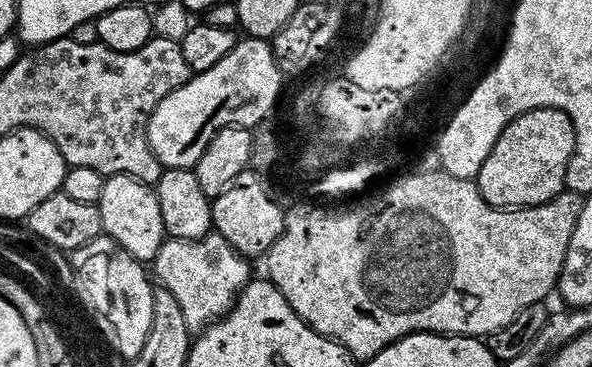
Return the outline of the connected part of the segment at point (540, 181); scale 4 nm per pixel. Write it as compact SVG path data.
M535 107L510 121L494 141L490 157L474 180L491 207L511 209L542 205L565 190L570 157L576 148L576 134L570 117L562 109Z

